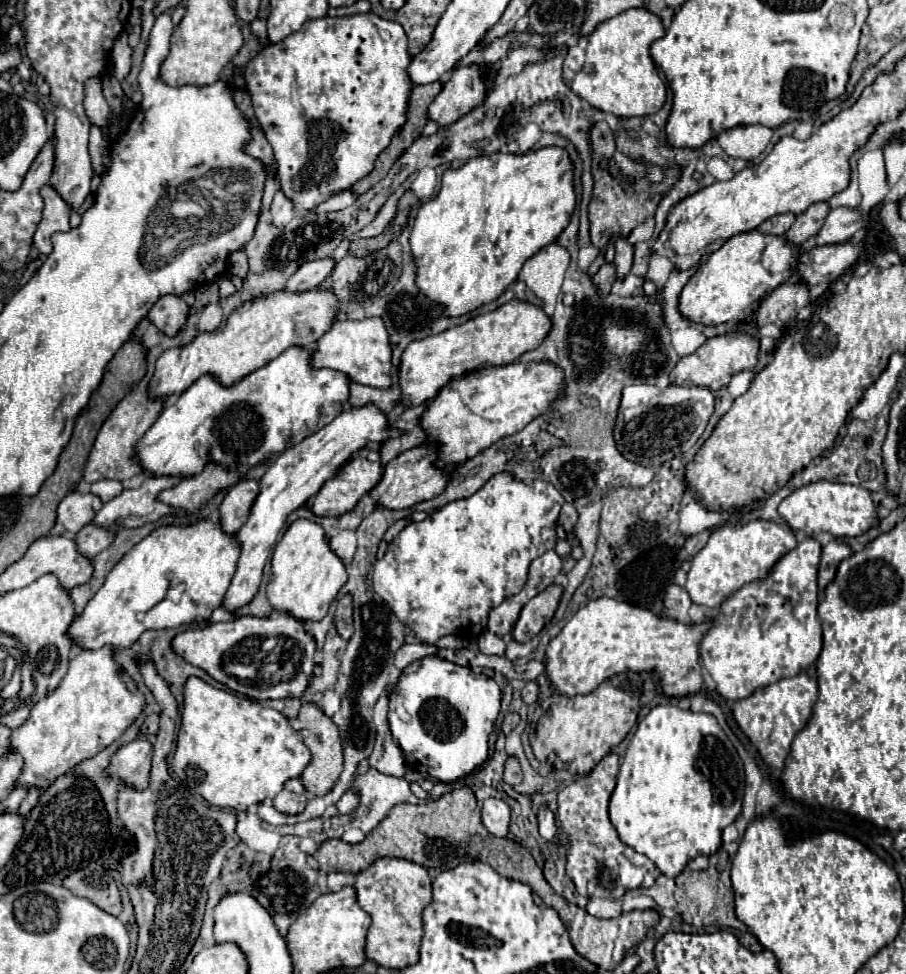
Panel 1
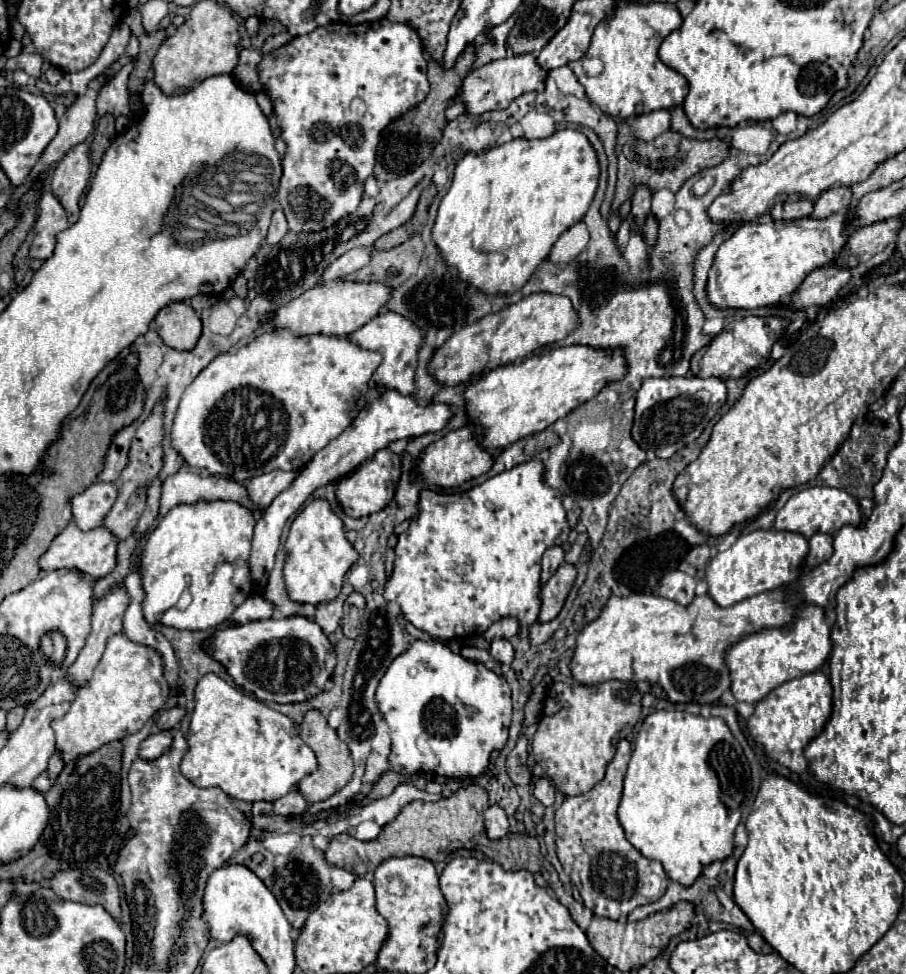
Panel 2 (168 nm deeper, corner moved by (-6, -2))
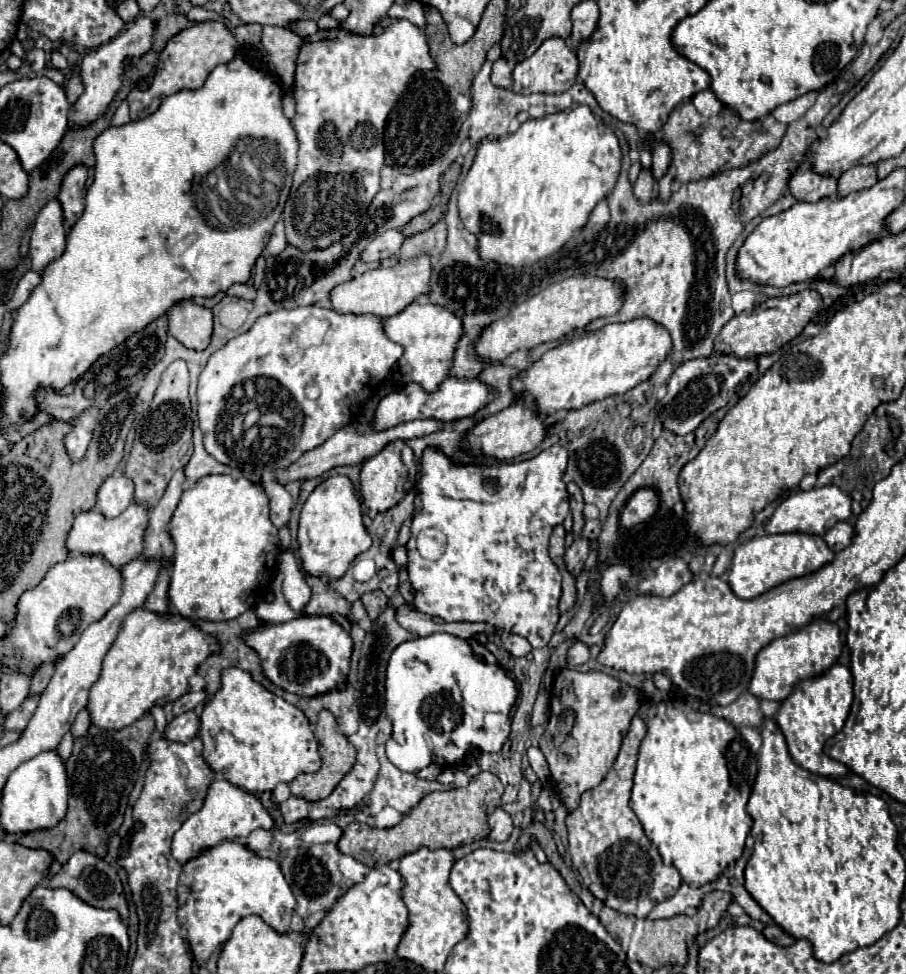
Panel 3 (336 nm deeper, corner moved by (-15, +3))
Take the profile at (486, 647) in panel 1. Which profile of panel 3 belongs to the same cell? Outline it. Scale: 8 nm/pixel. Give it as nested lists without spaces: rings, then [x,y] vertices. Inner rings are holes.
[[[510,634],[510,636],[506,638],[506,642],[504,642],[504,648],[506,648],[514,658],[526,656],[526,654],[532,650],[532,646],[528,644],[528,640],[522,638],[522,636],[518,636],[518,634]]]

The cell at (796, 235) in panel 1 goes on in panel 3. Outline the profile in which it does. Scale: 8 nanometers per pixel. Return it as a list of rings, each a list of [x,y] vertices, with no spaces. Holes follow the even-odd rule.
[[[856,166],[848,172],[844,172],[838,180],[838,194],[848,196],[852,192],[866,190],[876,184],[876,168],[874,166]]]

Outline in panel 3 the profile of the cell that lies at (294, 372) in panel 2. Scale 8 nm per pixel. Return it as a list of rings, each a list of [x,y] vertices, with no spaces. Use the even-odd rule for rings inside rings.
[[[304,306],[296,310],[276,310],[258,318],[256,324],[216,350],[198,380],[198,424],[204,432],[204,448],[220,464],[244,472],[272,472],[290,466],[304,452],[322,446],[336,430],[352,422],[352,408],[358,408],[360,394],[370,380],[384,380],[388,370],[402,356],[402,346],[386,338],[382,320],[364,314],[336,314],[332,308]],[[314,382],[320,388],[316,400],[308,398],[304,388]]]

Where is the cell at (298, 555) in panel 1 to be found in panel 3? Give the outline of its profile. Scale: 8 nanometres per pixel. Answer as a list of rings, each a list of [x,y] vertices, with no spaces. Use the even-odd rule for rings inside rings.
[[[332,476],[324,480],[308,496],[300,512],[298,546],[302,568],[306,570],[306,574],[326,576],[330,580],[340,580],[346,574],[352,560],[372,546],[372,538],[368,536],[362,524],[360,502],[354,496],[354,488],[346,476]]]

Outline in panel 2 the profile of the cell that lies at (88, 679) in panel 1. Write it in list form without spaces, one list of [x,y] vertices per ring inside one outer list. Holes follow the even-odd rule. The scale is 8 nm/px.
[[[123,633],[111,635],[111,639],[107,639],[107,649],[105,649],[101,661],[97,663],[89,685],[77,691],[77,699],[71,703],[65,717],[55,721],[57,749],[63,751],[63,761],[77,759],[79,755],[97,751],[105,743],[123,739],[125,735],[139,731],[153,717],[153,713],[163,709],[167,699],[169,699],[169,685],[165,679],[165,665],[163,665],[163,657],[159,655],[159,651],[155,651],[143,643],[135,643],[135,641],[127,639]]]

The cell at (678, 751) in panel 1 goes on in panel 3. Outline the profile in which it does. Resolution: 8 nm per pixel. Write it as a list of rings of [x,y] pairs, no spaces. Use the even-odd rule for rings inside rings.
[[[676,700],[660,702],[650,708],[648,732],[640,744],[638,766],[634,772],[630,808],[644,826],[644,834],[658,848],[662,860],[676,866],[688,886],[702,886],[716,880],[730,862],[742,856],[744,840],[752,826],[746,804],[756,774],[758,760],[732,722],[714,714],[702,714]]]

